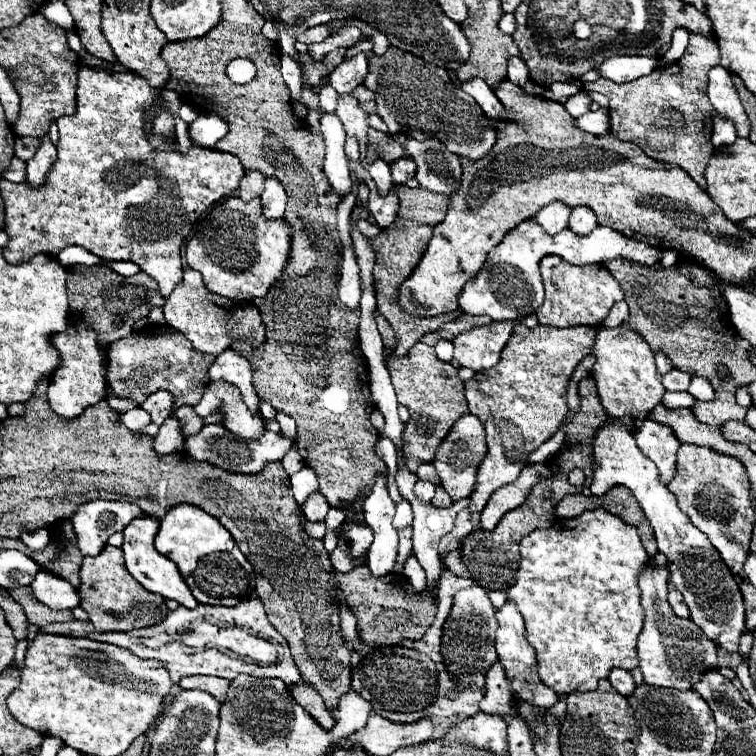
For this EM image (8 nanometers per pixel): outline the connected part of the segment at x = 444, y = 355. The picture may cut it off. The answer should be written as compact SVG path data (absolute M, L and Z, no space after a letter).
M441 341L435 345L435 351L437 351L437 357L443 359L443 361L451 361L453 359L453 343L451 341Z

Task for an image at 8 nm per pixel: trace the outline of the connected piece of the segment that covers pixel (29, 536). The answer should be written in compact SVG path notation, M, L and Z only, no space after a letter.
M39 529L39 531L25 531L21 535L21 541L31 549L31 551L43 551L43 547L47 547L47 543L51 541L49 529Z

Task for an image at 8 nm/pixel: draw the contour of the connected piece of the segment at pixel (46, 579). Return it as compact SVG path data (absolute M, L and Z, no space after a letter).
M39 571L31 589L35 597L51 609L75 609L79 605L77 589L57 575Z

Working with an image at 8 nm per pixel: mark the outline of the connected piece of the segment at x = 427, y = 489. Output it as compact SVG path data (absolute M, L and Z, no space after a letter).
M417 481L415 483L415 495L417 495L417 499L421 501L421 503L431 503L431 499L433 499L433 495L435 495L435 485L433 483L429 483L429 481Z

